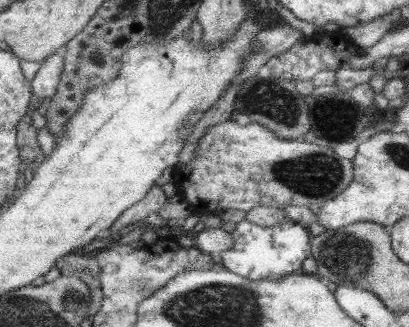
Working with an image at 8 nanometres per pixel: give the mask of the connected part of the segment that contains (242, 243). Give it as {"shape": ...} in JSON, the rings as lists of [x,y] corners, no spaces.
{"shape":[[[244,218],[236,223],[236,228],[231,234],[232,247],[217,256],[216,267],[238,273],[252,281],[304,273],[303,262],[311,257],[310,235],[308,228],[288,218],[286,222],[272,228],[258,226]]]}

